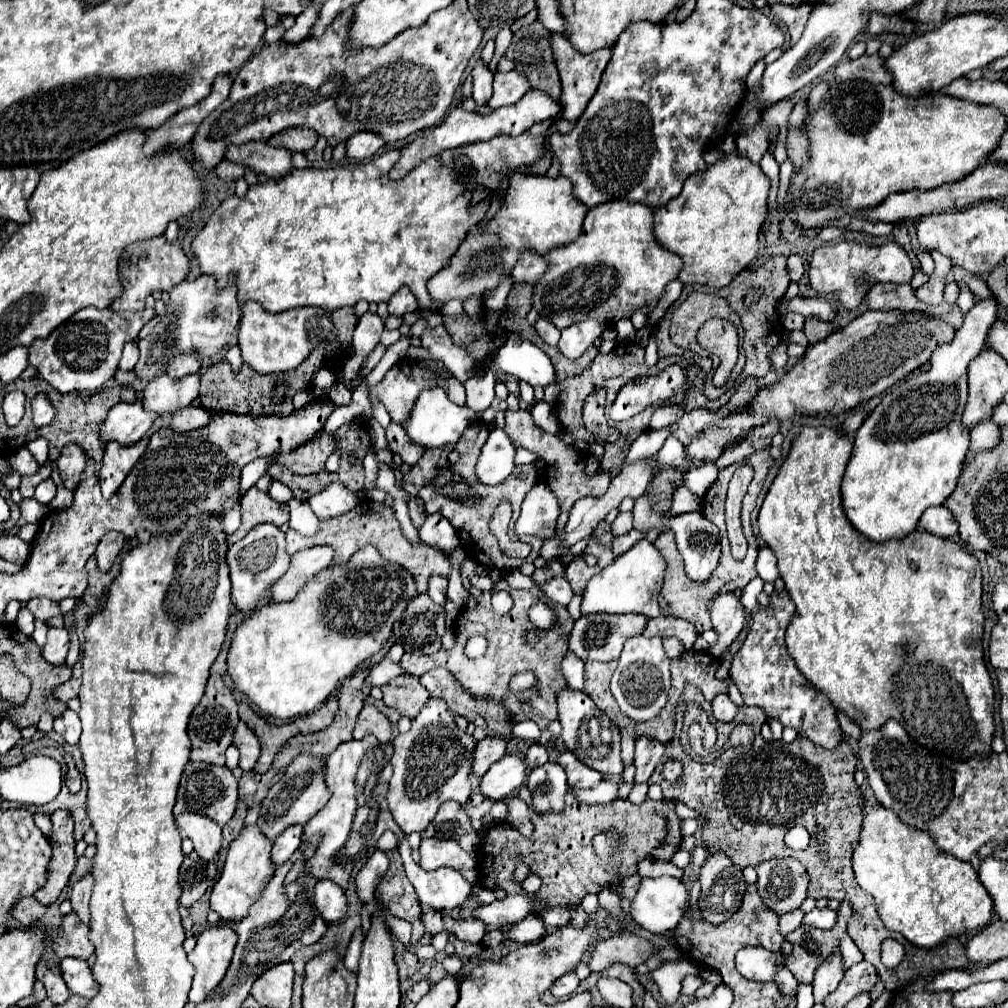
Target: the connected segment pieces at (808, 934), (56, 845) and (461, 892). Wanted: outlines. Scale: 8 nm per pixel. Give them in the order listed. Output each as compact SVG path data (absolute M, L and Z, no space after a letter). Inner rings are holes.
M841 901L837 911L837 923L829 931L813 927L797 927L787 935L787 941L793 943L793 953L785 957L785 967L795 975L799 983L811 983L815 969L839 949L843 933L847 933L847 921L851 917L851 903Z
M57 809L49 817L53 823L53 829L49 835L49 843L53 847L53 857L49 861L49 873L47 873L45 887L41 887L33 895L39 903L45 903L45 905L51 905L57 901L63 887L69 883L69 877L75 871L75 863L77 863L73 817L65 809Z
M407 839L399 843L399 853L405 865L407 877L415 887L421 903L443 913L459 907L469 897L471 883L451 867L443 867L443 873L429 873L421 869L411 857L411 847Z

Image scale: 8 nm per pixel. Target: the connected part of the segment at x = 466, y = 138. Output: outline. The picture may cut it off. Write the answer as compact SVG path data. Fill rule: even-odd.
M531 89L527 91L517 103L513 105L507 105L507 107L501 107L501 109L495 109L487 115L481 115L477 111L469 113L461 107L455 107L451 109L445 119L435 125L431 131L427 131L425 135L417 137L415 141L411 141L409 145L405 145L401 149L401 157L399 161L391 167L389 171L389 179L401 179L405 177L413 167L417 167L421 161L425 161L427 157L433 157L433 155L439 155L441 151L445 149L455 149L455 147L461 147L461 145L471 145L471 143L477 143L477 141L489 141L493 139L495 135L519 135L523 133L527 127L531 127L533 123L537 121L545 121L545 119L553 119L557 113L561 111L561 105L557 101L553 101L549 95L545 95L543 91L537 91L537 89Z

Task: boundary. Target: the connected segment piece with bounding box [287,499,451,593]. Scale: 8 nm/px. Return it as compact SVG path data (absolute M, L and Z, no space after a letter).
M371 499L361 501L357 507L353 507L353 511L347 511L345 515L325 519L321 525L321 531L315 537L301 537L293 529L287 531L287 553L289 555L297 553L299 549L313 547L313 545L331 545L335 549L335 563L347 563L355 551L359 551L365 545L373 545L387 561L395 561L395 563L403 565L415 577L419 593L427 593L431 575L445 575L445 577L451 575L451 561L443 551L433 549L429 545L407 541L401 533L401 525L399 525L393 509L383 503L371 501Z

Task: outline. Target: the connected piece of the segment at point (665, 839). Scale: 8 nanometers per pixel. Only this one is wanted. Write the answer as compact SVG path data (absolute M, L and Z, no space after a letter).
M573 789L565 795L565 807L561 811L549 811L549 815L533 815L535 831L529 839L517 837L515 829L505 827L503 823L493 825L487 833L487 841L481 843L477 863L479 863L479 881L483 887L495 889L501 887L507 894L526 894L522 885L513 881L515 861L523 861L531 867L535 875L543 879L541 889L535 897L543 899L549 905L577 905L587 893L597 893L599 887L609 885L615 877L595 857L591 839L595 833L605 829L619 829L625 835L625 861L623 875L635 875L635 863L645 857L657 857L669 861L673 853L679 849L679 819L669 817L667 813L675 813L673 801L645 801L641 805L633 805L629 799L617 799L609 805L587 805L579 801Z

